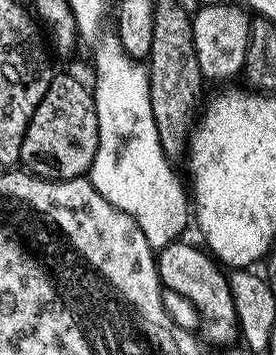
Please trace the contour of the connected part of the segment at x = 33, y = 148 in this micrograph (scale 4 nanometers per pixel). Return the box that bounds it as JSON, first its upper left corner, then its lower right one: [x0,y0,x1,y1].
[21,76,99,181]

